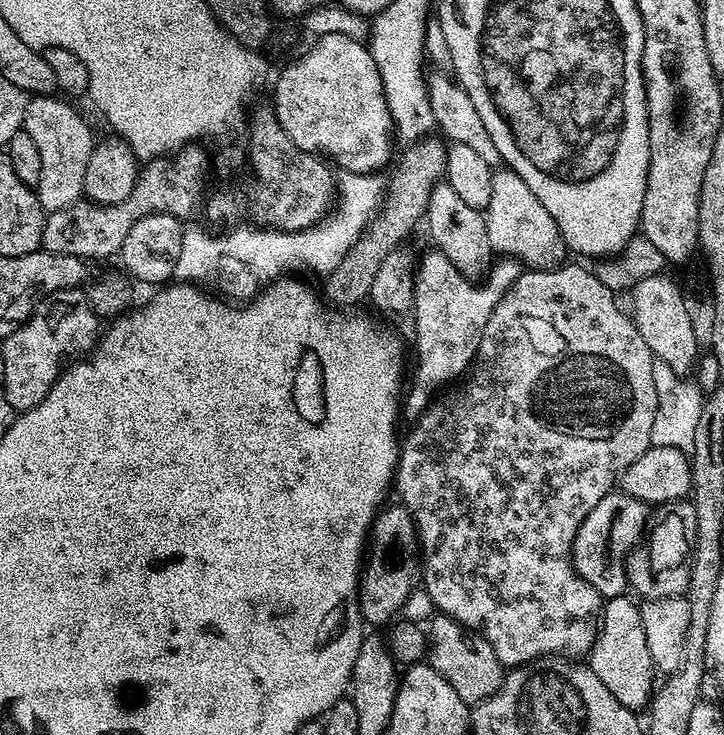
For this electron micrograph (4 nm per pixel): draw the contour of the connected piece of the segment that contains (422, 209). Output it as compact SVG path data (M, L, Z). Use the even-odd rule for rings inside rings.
M436 136L418 140L402 156L392 178L388 180L385 197L373 216L371 223L357 242L343 256L342 262L330 273L327 273L325 297L329 303L340 308L347 308L369 297L372 281L381 263L394 249L403 245L403 240L427 215L430 194L435 183L444 174L445 143Z

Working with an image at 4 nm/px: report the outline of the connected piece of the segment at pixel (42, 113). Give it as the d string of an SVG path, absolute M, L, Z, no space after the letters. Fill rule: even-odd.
M36 94L26 106L23 129L34 138L42 158L42 176L34 188L45 213L57 212L77 203L84 196L86 162L90 162L94 139L87 122L56 94Z

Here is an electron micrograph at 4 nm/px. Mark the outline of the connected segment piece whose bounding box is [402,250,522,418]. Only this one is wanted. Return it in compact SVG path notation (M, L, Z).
M439 250L431 251L419 257L415 269L410 318L416 323L416 384L407 385L402 400L403 415L409 418L421 416L424 409L433 403L435 396L432 395L436 388L459 381L472 367L480 335L494 306L498 306L522 271L517 261L500 258L489 267L483 279L473 282L454 267L450 258L443 256Z

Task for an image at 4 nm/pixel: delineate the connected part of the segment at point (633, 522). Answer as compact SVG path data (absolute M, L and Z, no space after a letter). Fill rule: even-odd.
M613 490L602 498L602 502L598 502L598 506L594 506L594 510L590 510L576 532L576 541L572 544L572 564L576 573L594 590L598 590L601 597L625 595L629 587L625 564L632 549L641 543L645 535L648 512L649 505L643 504L638 498L626 495L623 490Z

